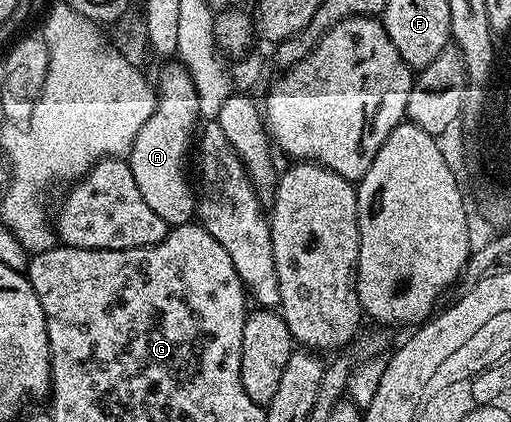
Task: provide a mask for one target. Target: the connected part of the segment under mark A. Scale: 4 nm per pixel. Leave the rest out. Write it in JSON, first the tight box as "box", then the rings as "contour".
{"box":[127,62,202,226],"contour":[[[165,62],[161,66],[157,80],[155,76],[157,109],[151,118],[147,118],[143,130],[139,130],[127,159],[131,174],[135,174],[139,194],[143,194],[143,202],[147,202],[147,206],[151,206],[165,224],[176,226],[190,223],[195,216],[195,188],[185,177],[185,163],[188,160],[190,163],[195,133],[199,128],[197,120],[202,119],[202,114],[195,82],[191,82],[191,74],[184,64]]]}

